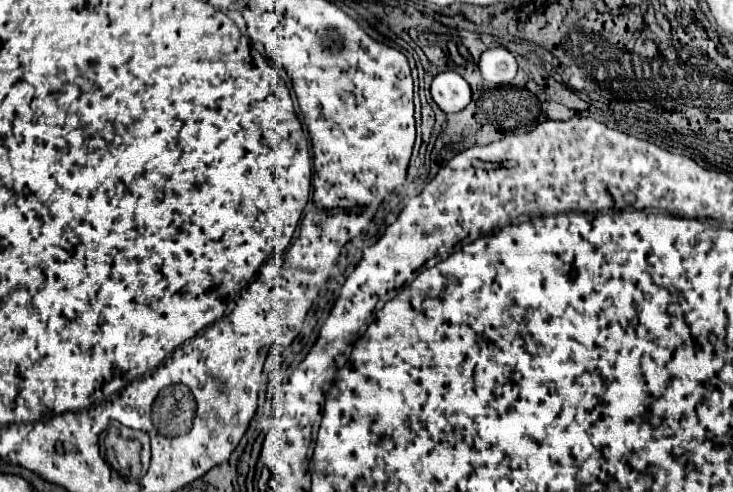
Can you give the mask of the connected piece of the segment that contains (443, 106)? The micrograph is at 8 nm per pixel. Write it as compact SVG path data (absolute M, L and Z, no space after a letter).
M442 72L432 80L432 98L438 108L446 114L460 112L470 102L470 86L468 82L456 72Z

